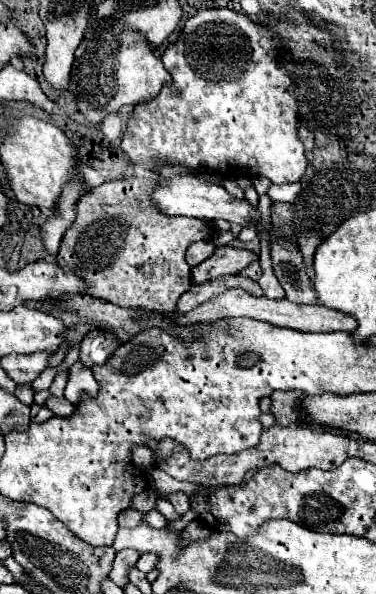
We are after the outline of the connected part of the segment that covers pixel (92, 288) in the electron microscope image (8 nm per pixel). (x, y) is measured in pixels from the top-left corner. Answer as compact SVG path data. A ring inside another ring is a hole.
M130 177L120 181L106 181L100 187L86 191L76 203L76 219L62 237L58 265L62 269L70 269L88 285L84 289L86 295L128 309L142 307L170 313L176 309L180 295L186 293L192 285L190 265L184 259L188 245L200 239L208 239L212 233L214 223L198 221L194 217L164 217L164 213L156 213L156 209L152 209L152 203L148 201L148 179Z

